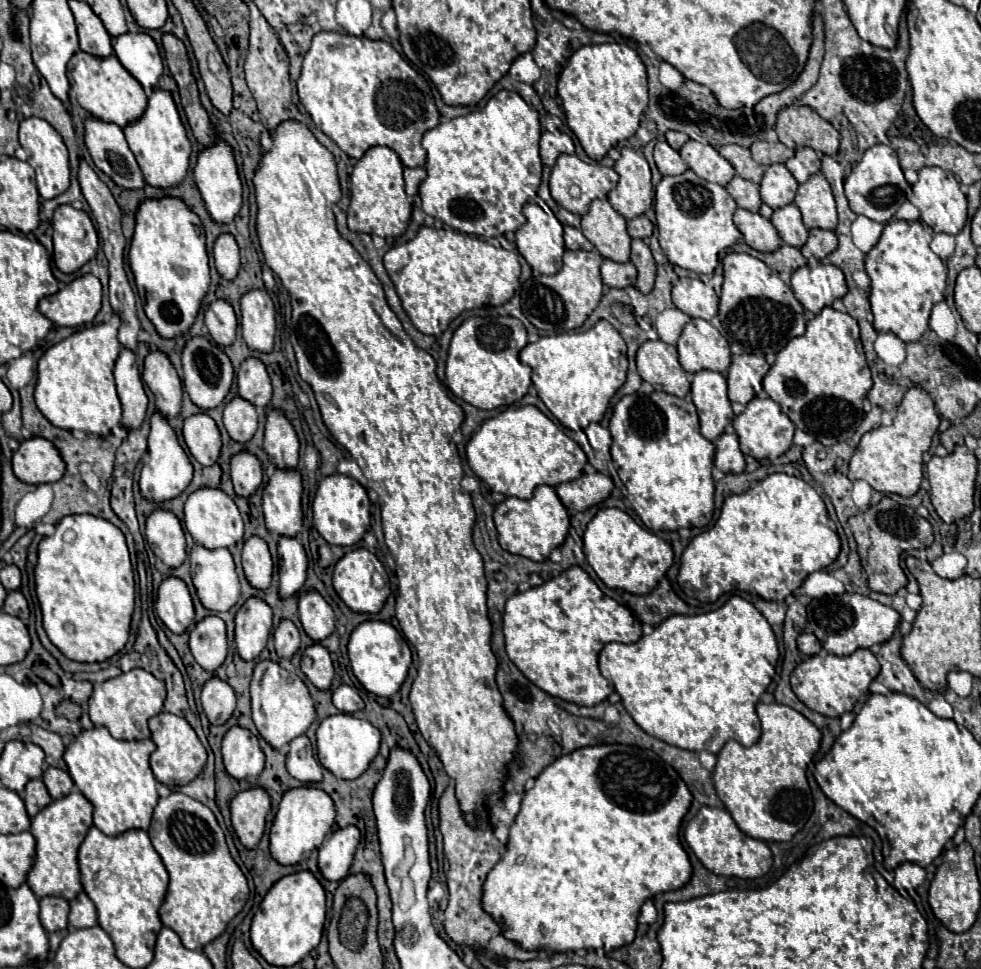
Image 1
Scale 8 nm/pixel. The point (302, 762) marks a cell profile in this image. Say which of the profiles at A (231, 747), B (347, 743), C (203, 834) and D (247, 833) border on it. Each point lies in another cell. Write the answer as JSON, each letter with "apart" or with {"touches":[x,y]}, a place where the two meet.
{"A":"apart","B":{"touches":[319,762]},"C":"apart","D":"apart"}

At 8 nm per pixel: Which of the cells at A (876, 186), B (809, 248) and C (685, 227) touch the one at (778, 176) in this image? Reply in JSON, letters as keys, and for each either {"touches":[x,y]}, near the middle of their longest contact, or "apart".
{"A":"apart","B":"apart","C":"apart"}

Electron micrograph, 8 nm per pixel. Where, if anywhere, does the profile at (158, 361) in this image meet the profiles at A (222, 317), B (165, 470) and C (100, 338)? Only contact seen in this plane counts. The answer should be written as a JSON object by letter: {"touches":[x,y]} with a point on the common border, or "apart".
{"A":"apart","B":{"touches":[163,414]},"C":"apart"}

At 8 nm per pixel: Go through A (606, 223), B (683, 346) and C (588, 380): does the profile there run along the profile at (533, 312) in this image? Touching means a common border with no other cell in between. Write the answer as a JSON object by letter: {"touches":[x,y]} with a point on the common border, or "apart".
{"A":{"touches":[600,254]},"B":"apart","C":{"touches":[565,332]}}

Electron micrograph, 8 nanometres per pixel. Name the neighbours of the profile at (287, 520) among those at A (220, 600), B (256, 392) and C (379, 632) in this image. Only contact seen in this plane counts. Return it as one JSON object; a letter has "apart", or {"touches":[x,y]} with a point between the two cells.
{"A":"apart","B":"apart","C":"apart"}

